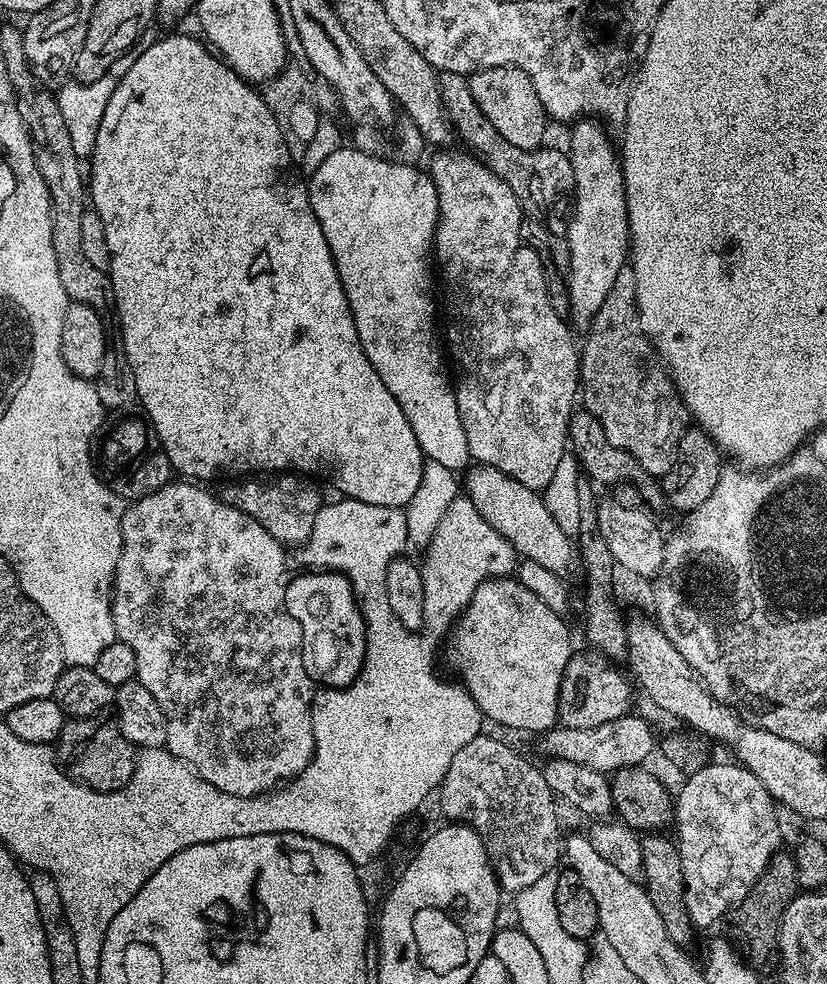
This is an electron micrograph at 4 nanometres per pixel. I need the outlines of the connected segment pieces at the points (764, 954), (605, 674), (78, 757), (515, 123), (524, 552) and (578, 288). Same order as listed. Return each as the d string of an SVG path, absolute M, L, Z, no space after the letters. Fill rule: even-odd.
M778 850L770 858L767 870L760 875L756 885L746 894L746 898L738 901L728 913L726 923L732 927L731 939L738 945L739 951L746 954L749 964L761 966L760 964L766 963L771 956L773 959L778 948L776 936L780 932L780 919L786 906L797 896L799 888L798 870L794 866L792 852Z
M595 650L587 651L573 651L570 662L562 674L558 696L558 720L565 728L586 730L602 726L602 722L614 722L614 718L622 718L633 711L634 684L629 673L609 656Z
M108 709L96 716L73 717L65 721L55 747L57 763L65 775L100 792L121 789L136 768L136 748L122 734L113 711Z
M511 64L483 68L481 72L471 73L467 79L474 102L482 106L482 114L490 118L494 130L498 130L498 134L502 134L502 138L506 138L510 146L518 146L518 150L532 152L545 143L546 113L542 102L536 96L534 82L530 82L530 78L521 68L513 68Z
M489 464L469 467L466 475L468 477L463 477L462 484L468 499L474 502L474 506L478 506L482 518L486 518L486 522L490 522L490 526L494 526L494 530L498 530L498 534L502 534L506 542L510 542L517 557L539 562L546 566L546 570L567 573L572 560L574 564L578 556L573 537L562 532L562 527L558 526L547 510L544 497L537 489L522 486L522 482L510 478L508 474L502 474L502 470Z
M581 118L571 128L572 137L566 151L574 170L574 207L568 222L566 283L571 327L584 334L594 322L594 314L598 314L602 302L606 302L606 294L610 294L610 286L614 286L618 270L626 267L630 237L624 169L617 145L615 148L608 137L609 129L592 118Z

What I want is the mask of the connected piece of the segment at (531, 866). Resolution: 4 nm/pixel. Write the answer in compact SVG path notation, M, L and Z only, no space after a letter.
M487 734L470 738L470 742L454 754L454 762L450 762L450 770L446 770L438 789L439 796L440 808L448 815L449 821L467 824L480 835L492 868L496 871L496 882L505 893L520 892L538 882L542 874L553 871L556 863L561 863L562 835L560 824L556 821L557 797L553 796L543 771L535 768L526 757L519 756L506 741Z

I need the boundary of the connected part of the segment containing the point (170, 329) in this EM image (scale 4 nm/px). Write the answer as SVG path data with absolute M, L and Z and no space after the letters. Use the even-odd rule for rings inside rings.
M164 36L156 40L145 52L136 56L136 61L129 66L116 82L116 89L107 103L106 112L102 122L98 125L98 134L95 139L93 152L90 157L92 164L92 180L87 181L86 188L90 193L90 204L102 218L102 226L106 230L106 246L110 246L110 266L107 273L112 277L112 299L114 312L120 315L120 340L126 358L130 362L130 370L134 370L134 386L136 387L136 399L143 415L146 417L153 430L158 434L160 445L173 469L181 472L181 477L191 478L196 482L208 482L215 476L224 476L227 472L244 472L240 474L311 474L313 477L321 476L329 480L337 488L341 497L358 502L370 502L370 506L390 506L391 508L407 508L410 498L414 498L414 490L418 490L418 482L422 480L422 470L426 463L423 450L418 446L418 438L414 438L414 430L410 422L406 422L406 414L402 414L402 406L394 402L394 394L382 386L382 378L378 378L378 370L370 366L370 358L362 350L362 342L358 338L358 330L354 326L354 318L350 314L350 306L346 302L346 294L342 290L342 282L338 278L338 270L332 261L330 246L326 242L326 234L322 234L322 226L318 226L318 218L314 218L314 210L308 201L308 189L305 181L299 180L292 173L294 168L294 156L288 153L289 141L286 139L285 129L276 121L273 109L264 101L263 95L253 85L249 84L228 67L219 55L213 54L199 39L192 36Z

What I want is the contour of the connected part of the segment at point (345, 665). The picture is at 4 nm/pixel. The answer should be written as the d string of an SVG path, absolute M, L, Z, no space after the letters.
M312 570L291 577L286 588L284 608L302 628L302 664L315 685L329 688L346 688L356 680L365 658L364 616L357 606L352 584L340 572Z

